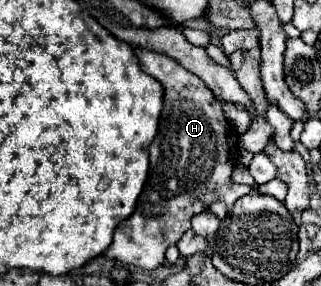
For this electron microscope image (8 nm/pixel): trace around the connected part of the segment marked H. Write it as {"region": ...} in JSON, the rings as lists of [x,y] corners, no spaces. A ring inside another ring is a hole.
{"region":[[[134,48],[134,54],[138,56],[138,62],[146,74],[156,78],[164,88],[164,106],[160,114],[160,126],[158,134],[150,144],[150,176],[144,186],[144,192],[138,198],[134,214],[118,224],[114,230],[114,240],[110,248],[104,252],[106,260],[116,260],[122,264],[132,264],[144,270],[154,270],[160,264],[164,264],[164,252],[168,246],[174,246],[184,232],[192,228],[190,220],[192,216],[208,210],[208,206],[216,200],[224,202],[226,206],[232,206],[240,196],[248,194],[252,188],[234,184],[230,180],[230,174],[234,166],[238,164],[238,136],[234,134],[234,128],[228,120],[224,120],[222,102],[214,98],[214,94],[206,88],[206,84],[186,68],[182,68],[178,62],[172,62],[168,56],[162,56],[158,52],[152,52],[148,48]]]}

